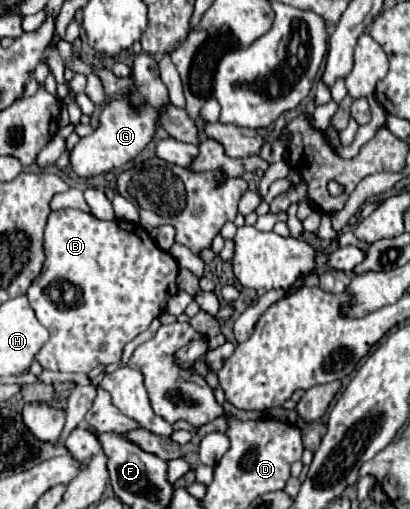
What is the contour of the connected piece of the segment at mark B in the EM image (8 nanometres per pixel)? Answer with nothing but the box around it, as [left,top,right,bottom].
[28,210,178,372]

